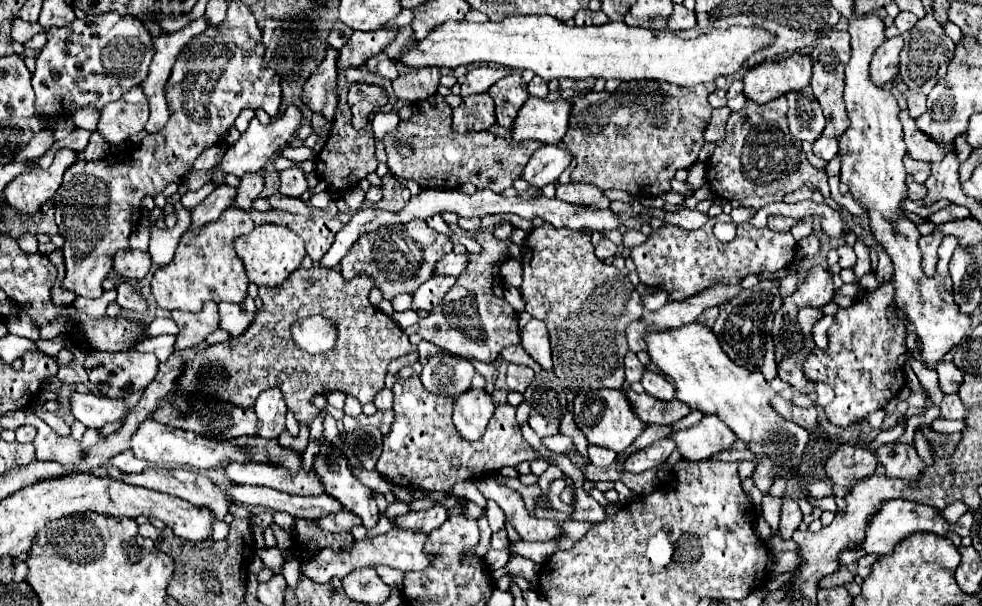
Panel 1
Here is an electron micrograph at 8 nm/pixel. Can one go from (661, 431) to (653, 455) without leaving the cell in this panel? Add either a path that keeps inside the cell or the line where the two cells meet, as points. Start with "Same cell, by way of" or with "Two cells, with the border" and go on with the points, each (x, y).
Two cells, with the border (622, 467), (633, 453), (643, 450), (650, 444), (659, 442), (664, 438), (672, 438)

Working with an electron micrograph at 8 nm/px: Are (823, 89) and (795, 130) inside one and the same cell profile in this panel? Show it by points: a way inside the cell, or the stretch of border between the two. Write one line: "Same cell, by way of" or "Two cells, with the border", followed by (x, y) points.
Two cells, with the border (809, 87), (811, 87), (813, 95), (820, 103), (826, 119), (822, 135)

